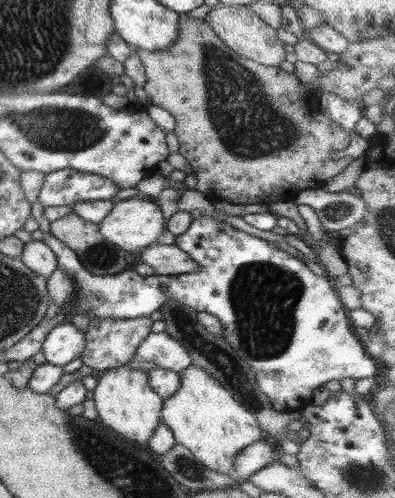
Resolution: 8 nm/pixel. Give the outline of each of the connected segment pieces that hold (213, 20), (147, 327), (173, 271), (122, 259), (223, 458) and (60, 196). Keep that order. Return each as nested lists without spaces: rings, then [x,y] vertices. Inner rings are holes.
[[[250,5],[214,6],[207,13],[206,20],[226,45],[242,57],[248,57],[252,61],[271,67],[278,67],[284,62],[285,50],[283,42],[278,39],[277,30],[264,23],[260,16],[252,11]]]
[[[149,317],[138,319],[109,319],[92,322],[85,333],[86,347],[81,355],[84,365],[94,370],[120,368],[136,359],[140,344],[151,334],[153,321]]]
[[[150,244],[142,251],[141,258],[155,270],[156,275],[176,276],[200,269],[190,255],[176,244]]]
[[[70,213],[62,218],[51,220],[50,230],[60,242],[64,242],[78,255],[82,265],[86,266],[91,273],[96,273],[98,276],[114,276],[128,270],[128,264],[130,264],[126,262],[128,252],[116,248],[110,240],[106,240],[100,232],[99,225],[86,222],[77,214]]]
[[[190,365],[180,372],[180,378],[180,389],[164,401],[161,422],[172,431],[175,441],[188,448],[206,469],[234,477],[233,459],[246,446],[263,440],[258,419],[204,368]]]
[[[64,168],[46,174],[38,200],[44,208],[71,206],[80,201],[112,200],[118,191],[116,184],[103,176]]]

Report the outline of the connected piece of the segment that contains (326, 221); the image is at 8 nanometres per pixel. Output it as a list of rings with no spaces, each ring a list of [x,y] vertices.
[[[322,189],[300,191],[292,200],[314,209],[326,231],[344,230],[364,220],[367,214],[362,196],[352,189],[336,193]]]

